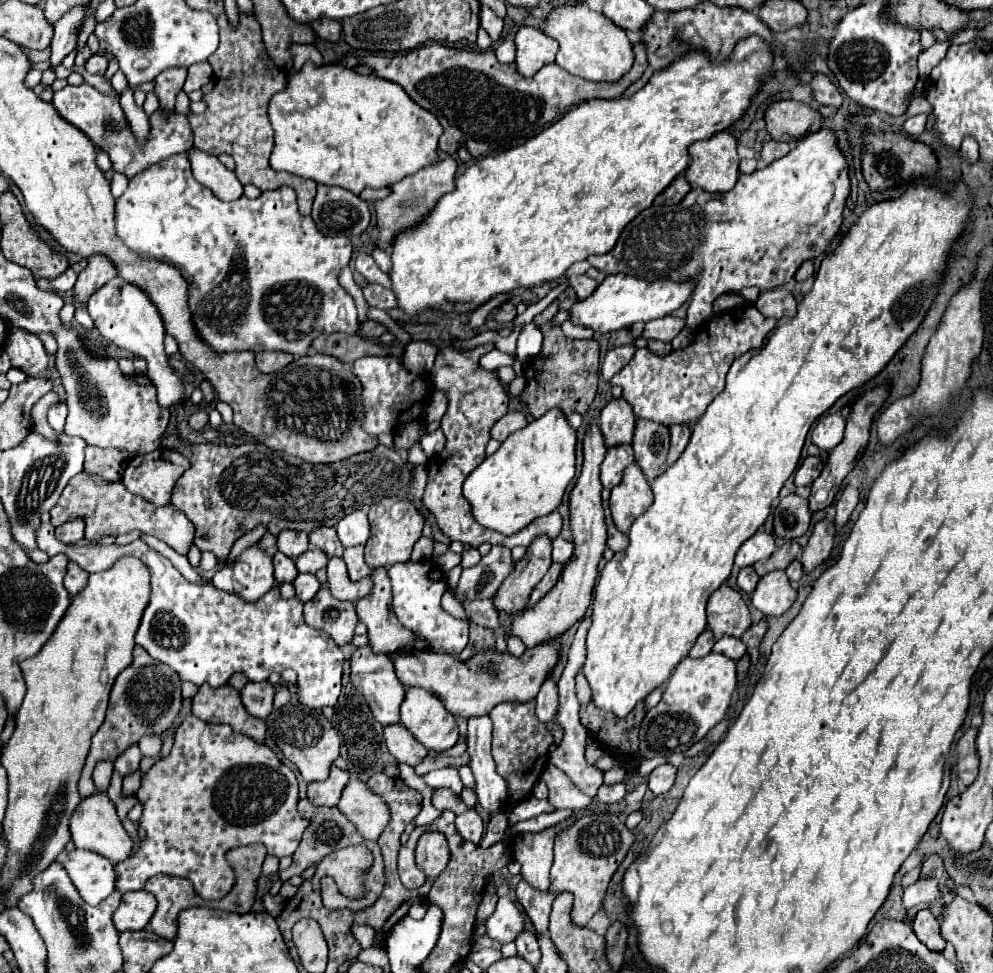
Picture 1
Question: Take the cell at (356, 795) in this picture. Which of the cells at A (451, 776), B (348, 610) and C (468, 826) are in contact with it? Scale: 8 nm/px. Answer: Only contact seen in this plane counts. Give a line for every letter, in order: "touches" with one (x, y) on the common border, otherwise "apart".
A: apart
B: apart
C: apart

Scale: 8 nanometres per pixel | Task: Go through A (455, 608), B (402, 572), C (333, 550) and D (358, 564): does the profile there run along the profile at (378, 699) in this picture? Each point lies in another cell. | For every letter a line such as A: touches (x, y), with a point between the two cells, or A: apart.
A: apart
B: apart
C: apart
D: apart

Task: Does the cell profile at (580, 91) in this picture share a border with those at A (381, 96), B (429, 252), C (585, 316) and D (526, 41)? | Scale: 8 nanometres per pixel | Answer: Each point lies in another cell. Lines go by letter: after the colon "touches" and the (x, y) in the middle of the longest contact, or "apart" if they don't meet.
A: touches (416, 104)
B: touches (548, 127)
C: apart
D: touches (530, 76)

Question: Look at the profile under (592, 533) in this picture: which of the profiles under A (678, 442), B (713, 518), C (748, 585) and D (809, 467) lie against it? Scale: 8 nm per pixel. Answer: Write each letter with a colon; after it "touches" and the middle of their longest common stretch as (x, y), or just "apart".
A: apart
B: touches (593, 589)
C: apart
D: apart

